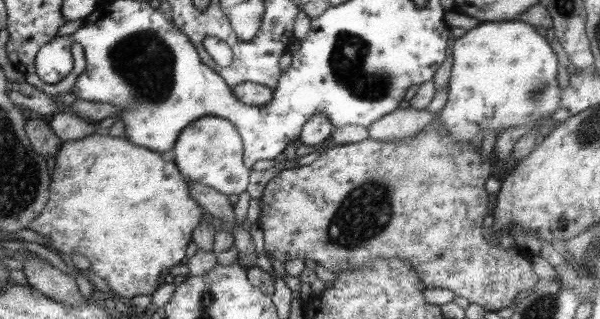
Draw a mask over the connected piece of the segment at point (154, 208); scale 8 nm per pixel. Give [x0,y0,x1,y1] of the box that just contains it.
[26,132,202,297]

